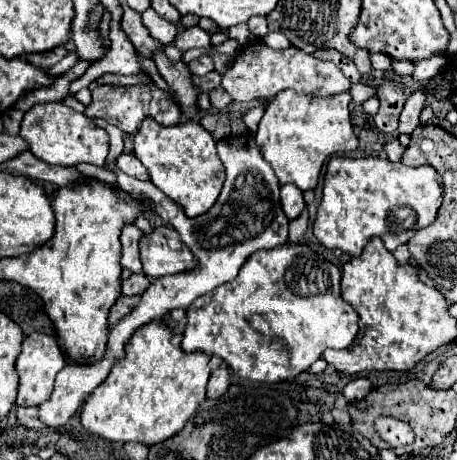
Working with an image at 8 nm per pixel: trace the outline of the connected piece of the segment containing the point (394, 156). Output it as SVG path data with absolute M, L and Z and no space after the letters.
M392 140L390 144L386 144L384 150L386 150L386 156L390 162L400 162L400 158L404 154L404 146L400 146L398 140Z

